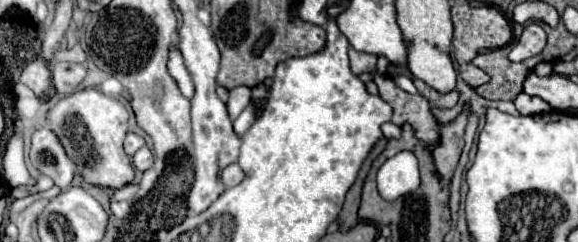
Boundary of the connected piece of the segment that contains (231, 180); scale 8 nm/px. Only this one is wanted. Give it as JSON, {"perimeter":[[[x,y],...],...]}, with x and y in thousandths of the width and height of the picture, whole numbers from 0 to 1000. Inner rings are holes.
{"perimeter":[[[398,678],[384,702],[384,752],[391,769],[408,769],[422,744],[422,702],[412,686],[412,678]]]}

